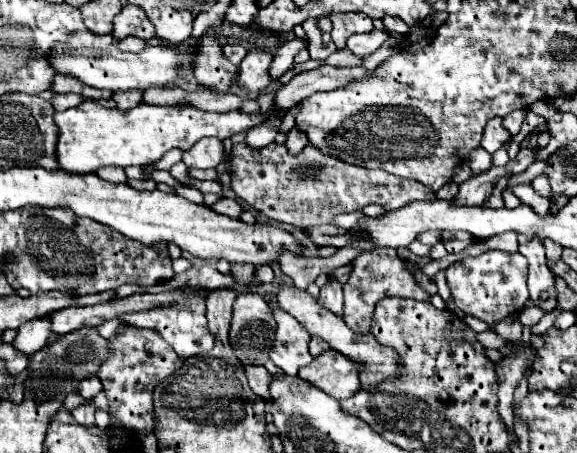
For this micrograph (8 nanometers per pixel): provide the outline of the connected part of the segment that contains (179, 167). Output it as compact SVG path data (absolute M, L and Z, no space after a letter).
M178 162L170 168L170 174L178 180L178 182L184 182L184 184L192 184L192 178L188 176L188 168L184 166L184 162Z

